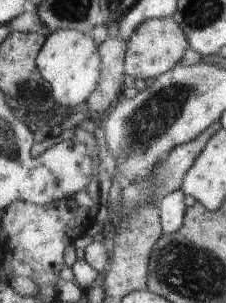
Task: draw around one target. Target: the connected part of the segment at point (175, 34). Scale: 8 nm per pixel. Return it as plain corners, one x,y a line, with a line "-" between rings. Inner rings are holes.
151,19
144,22
135,36
129,40
126,58
126,74
135,79
143,78
148,83
153,82
183,63
189,52
190,38
186,30
173,19

